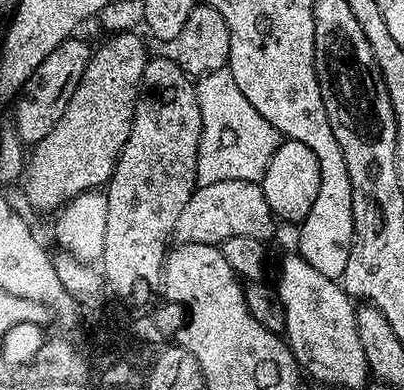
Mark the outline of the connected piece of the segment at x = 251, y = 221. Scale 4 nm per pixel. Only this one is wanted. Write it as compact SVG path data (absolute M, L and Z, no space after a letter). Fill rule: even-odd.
M217 181L213 185L196 186L191 200L181 209L175 235L179 243L213 243L221 245L229 237L257 237L270 240L277 216L272 210L262 186L249 181Z

